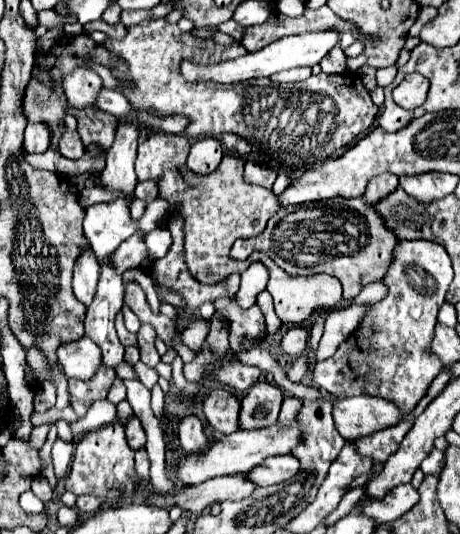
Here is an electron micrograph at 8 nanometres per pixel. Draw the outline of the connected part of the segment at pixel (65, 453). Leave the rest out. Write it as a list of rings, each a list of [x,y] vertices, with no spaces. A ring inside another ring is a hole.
[[[56,440],[54,446],[52,446],[52,460],[54,460],[54,470],[56,470],[56,478],[62,480],[64,474],[66,474],[66,468],[70,464],[70,458],[72,458],[72,452],[74,452],[74,444],[72,442],[66,442],[66,440]]]

